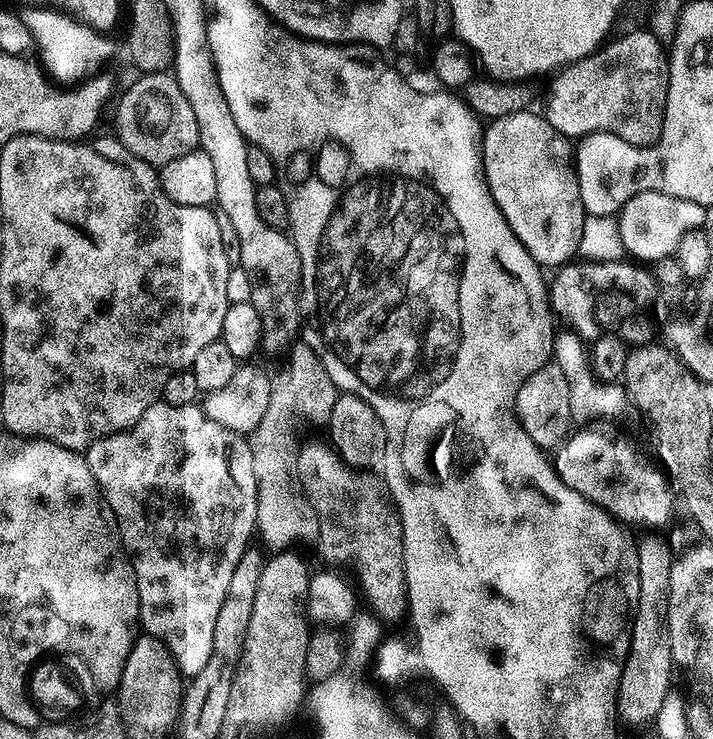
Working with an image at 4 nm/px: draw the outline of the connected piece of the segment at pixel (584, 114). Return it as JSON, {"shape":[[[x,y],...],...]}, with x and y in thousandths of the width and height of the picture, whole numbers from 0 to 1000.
{"shape":[[[893,41],[865,47],[825,76],[792,87],[774,104],[760,156],[788,183],[812,187],[829,179],[854,179],[898,200],[907,200],[924,189],[937,126],[937,70],[933,61],[926,58],[926,51],[914,47],[913,42]]]}

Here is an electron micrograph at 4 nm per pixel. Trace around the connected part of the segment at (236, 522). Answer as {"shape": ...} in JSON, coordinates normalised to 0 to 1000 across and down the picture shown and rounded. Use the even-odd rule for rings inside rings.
{"shape":[[[220,544],[205,560],[170,585],[144,590],[121,613],[147,679],[163,702],[163,719],[174,750],[185,762],[196,816],[195,848],[233,874],[248,904],[269,916],[289,901],[300,869],[300,840],[317,811],[323,781],[334,755],[355,735],[360,719],[362,652],[346,594],[317,576],[306,576],[279,545],[238,549]]]}

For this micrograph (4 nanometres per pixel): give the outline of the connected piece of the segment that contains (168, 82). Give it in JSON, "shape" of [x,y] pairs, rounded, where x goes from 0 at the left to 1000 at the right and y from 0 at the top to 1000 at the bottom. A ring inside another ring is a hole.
{"shape":[[[240,96],[209,97],[192,101],[192,108],[168,130],[168,142],[163,146],[161,183],[194,214],[205,221],[223,225],[240,219],[243,214],[255,214],[255,208],[266,208],[281,199],[281,177],[278,165],[272,161],[272,147],[251,119],[245,101]]]}

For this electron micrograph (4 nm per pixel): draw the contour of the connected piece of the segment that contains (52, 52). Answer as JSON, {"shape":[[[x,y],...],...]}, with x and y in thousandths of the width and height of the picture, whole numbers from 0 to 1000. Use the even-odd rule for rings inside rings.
{"shape":[[[39,11],[34,15],[27,15],[27,23],[41,42],[46,51],[46,61],[49,66],[55,68],[53,74],[58,91],[62,92],[63,99],[80,112],[84,114],[104,114],[116,110],[125,104],[137,89],[146,88],[163,70],[161,60],[154,54],[156,50],[132,42],[132,39],[122,37],[109,27],[102,26],[94,18],[77,14],[62,14],[59,11]]]}

